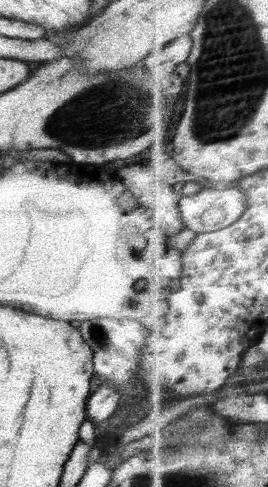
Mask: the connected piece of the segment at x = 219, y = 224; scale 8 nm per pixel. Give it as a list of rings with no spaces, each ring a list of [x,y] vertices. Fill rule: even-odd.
[[[233,184],[224,190],[211,187],[197,195],[182,197],[179,208],[187,228],[205,234],[239,222],[249,209],[249,194]]]

